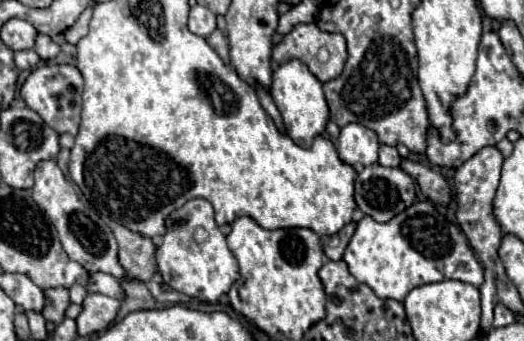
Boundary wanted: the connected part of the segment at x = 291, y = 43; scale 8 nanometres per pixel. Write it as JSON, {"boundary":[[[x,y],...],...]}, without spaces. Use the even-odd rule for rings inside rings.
{"boundary":[[[300,23],[296,25],[288,35],[282,37],[282,41],[272,49],[272,59],[276,63],[284,63],[284,61],[290,61],[290,59],[300,59],[304,61],[310,71],[322,81],[330,81],[330,79],[336,79],[342,69],[344,69],[344,63],[346,63],[346,57],[348,57],[348,49],[346,49],[346,41],[342,35],[334,35],[334,33],[326,33],[322,29],[318,29],[316,23]],[[320,49],[326,49],[328,51],[328,59],[326,61],[320,61],[318,53]]]}

